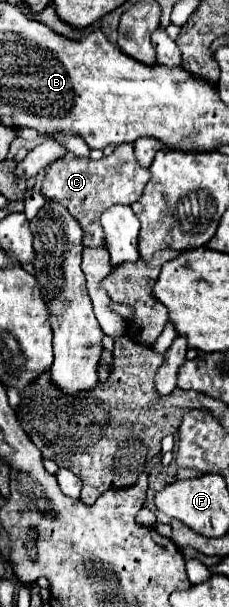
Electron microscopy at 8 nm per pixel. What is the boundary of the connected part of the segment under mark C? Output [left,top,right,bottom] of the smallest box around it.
[41,144,149,248]

